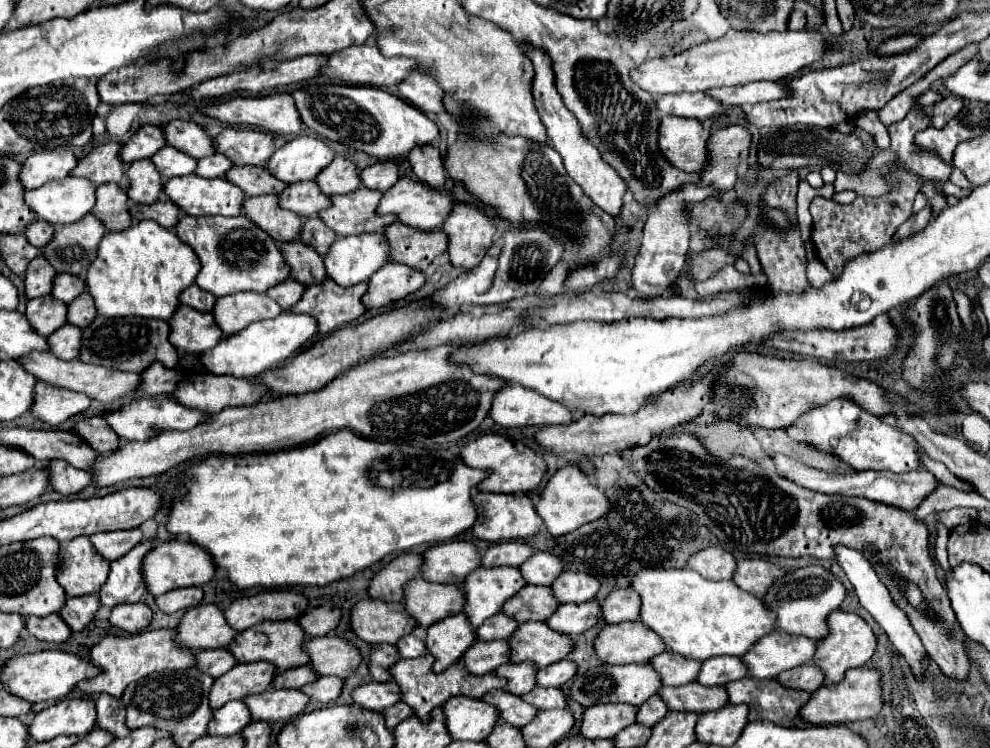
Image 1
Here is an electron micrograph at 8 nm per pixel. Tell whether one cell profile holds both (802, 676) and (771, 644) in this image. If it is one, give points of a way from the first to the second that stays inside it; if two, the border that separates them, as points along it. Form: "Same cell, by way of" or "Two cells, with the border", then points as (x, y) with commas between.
Two cells, with the border (777, 678), (777, 676), (780, 675), (780, 673), (783, 673), (788, 669), (794, 669), (794, 667), (801, 667), (807, 665), (809, 662), (813, 662)

